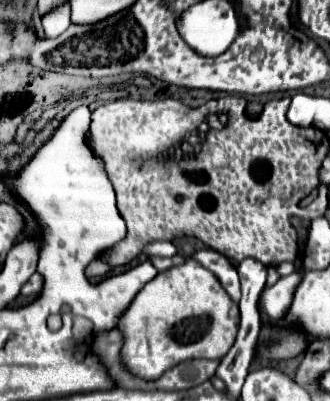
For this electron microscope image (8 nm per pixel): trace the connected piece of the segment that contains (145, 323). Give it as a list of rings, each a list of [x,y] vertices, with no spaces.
[[[194,258],[158,272],[132,300],[118,322],[124,334],[122,360],[132,374],[156,380],[168,368],[192,358],[222,358],[232,348],[240,324],[238,304],[226,294],[218,278]]]

